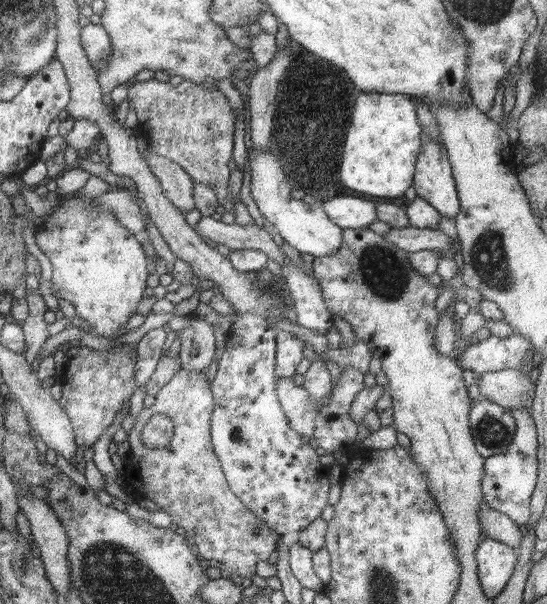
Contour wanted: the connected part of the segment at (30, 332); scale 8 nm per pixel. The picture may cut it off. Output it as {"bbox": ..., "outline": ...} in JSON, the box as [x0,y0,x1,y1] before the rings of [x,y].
{"bbox":[20,291,49,365],"outline":[[[26,291],[26,296],[29,314],[20,324],[24,332],[25,344],[28,346],[24,356],[26,362],[31,365],[49,337],[49,324],[44,320],[47,307],[40,293],[38,291]]]}

